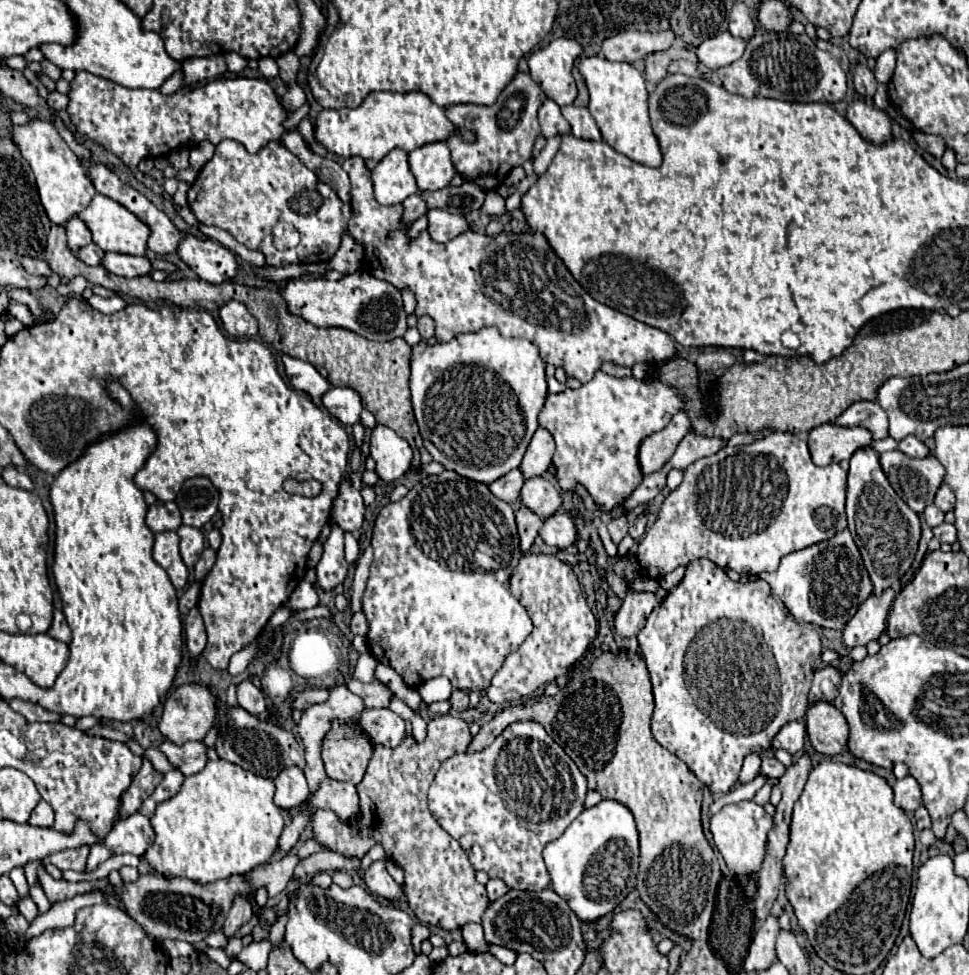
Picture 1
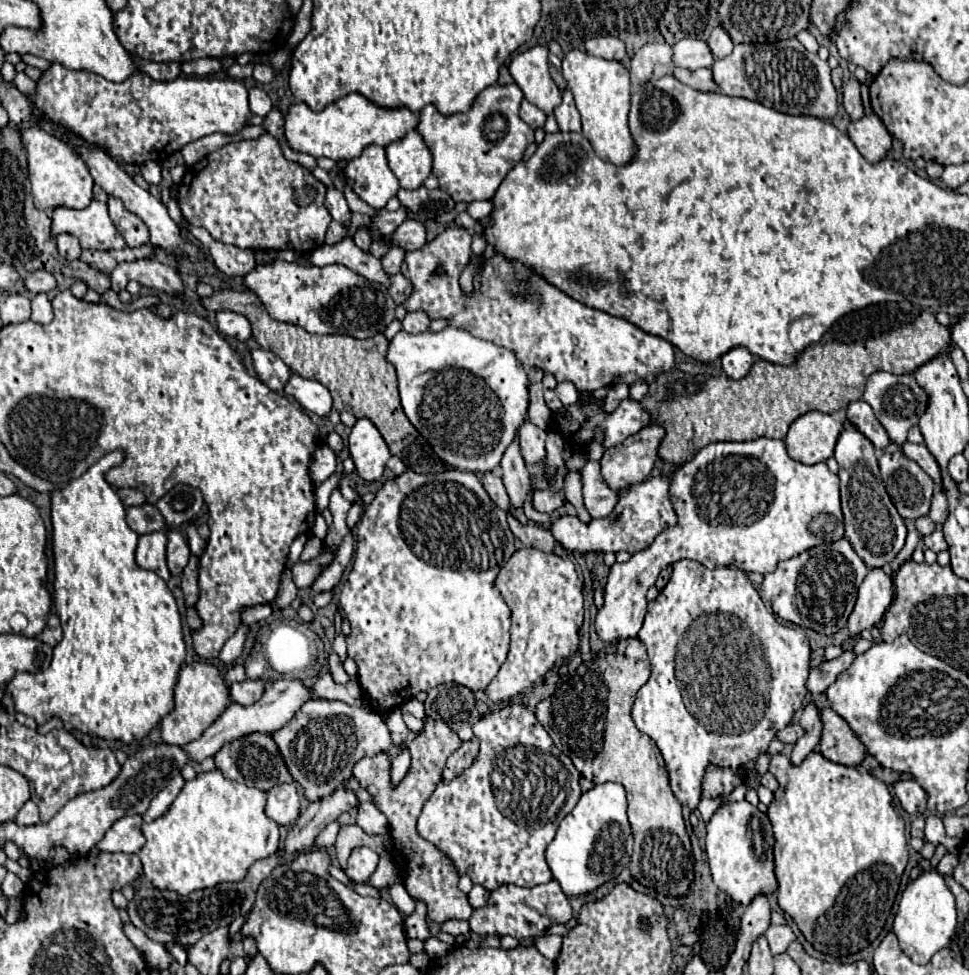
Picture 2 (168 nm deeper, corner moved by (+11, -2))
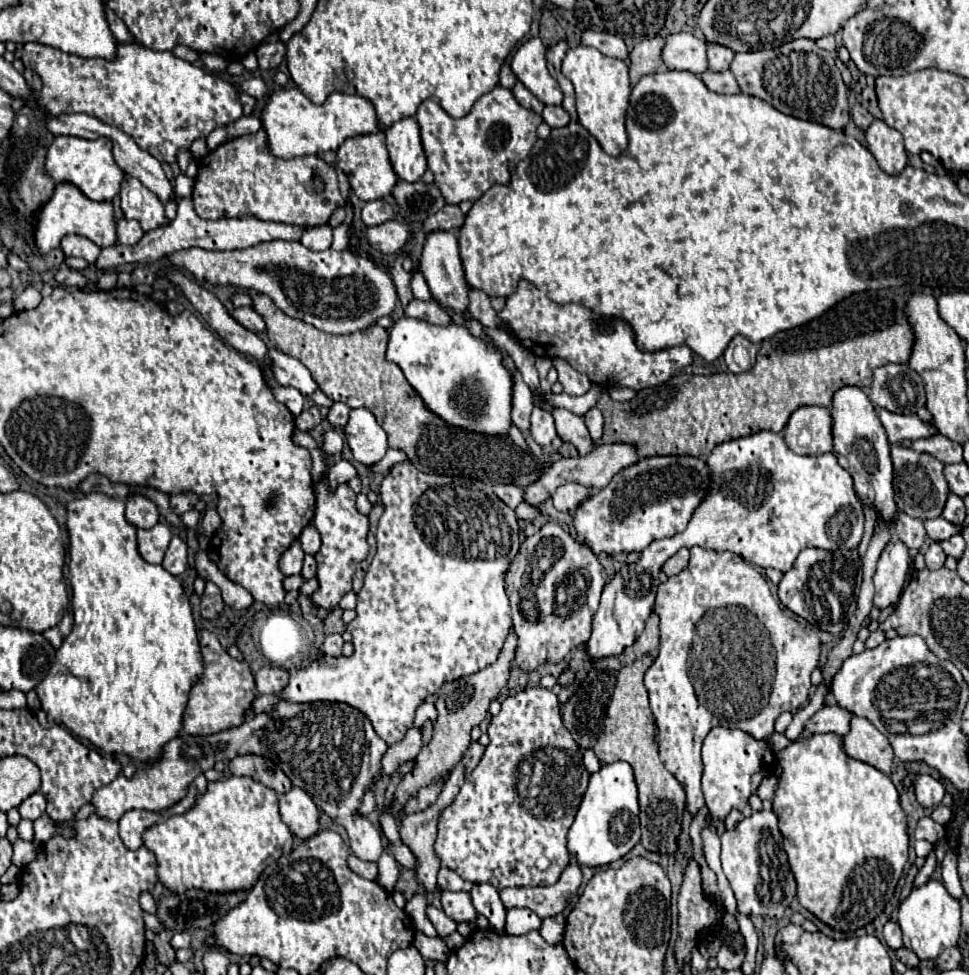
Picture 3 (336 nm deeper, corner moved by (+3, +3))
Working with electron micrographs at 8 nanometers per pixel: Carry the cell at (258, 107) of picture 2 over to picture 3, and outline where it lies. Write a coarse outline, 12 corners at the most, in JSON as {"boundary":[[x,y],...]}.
{"boundary":[[249,78],[241,92],[263,100],[267,86],[261,78]]}

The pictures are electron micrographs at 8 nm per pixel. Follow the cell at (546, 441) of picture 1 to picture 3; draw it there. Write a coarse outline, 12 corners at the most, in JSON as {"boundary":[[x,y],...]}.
{"boundary":[[533,408],[531,436],[539,446],[557,438],[549,412]]}

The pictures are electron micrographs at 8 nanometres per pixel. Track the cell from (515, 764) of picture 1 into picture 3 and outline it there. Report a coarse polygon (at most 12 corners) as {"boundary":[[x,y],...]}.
{"boundary":[[539,686],[439,814],[473,884],[555,884],[589,782]]}

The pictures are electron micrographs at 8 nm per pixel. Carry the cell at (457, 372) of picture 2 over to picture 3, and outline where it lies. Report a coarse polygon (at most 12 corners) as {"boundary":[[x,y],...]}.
{"boundary":[[399,318],[387,360],[449,426],[511,428],[513,372],[465,326]]}

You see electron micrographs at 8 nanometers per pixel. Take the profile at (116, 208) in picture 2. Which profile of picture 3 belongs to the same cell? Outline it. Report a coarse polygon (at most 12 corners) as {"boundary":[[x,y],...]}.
{"boundary":[[121,218],[117,242],[133,246],[143,238],[139,222]]}

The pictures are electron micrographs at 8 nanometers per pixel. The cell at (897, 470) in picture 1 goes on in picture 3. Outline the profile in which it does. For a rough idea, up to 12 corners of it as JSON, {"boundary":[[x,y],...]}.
{"boundary":[[891,446],[899,512],[937,518],[949,486],[943,464]]}

